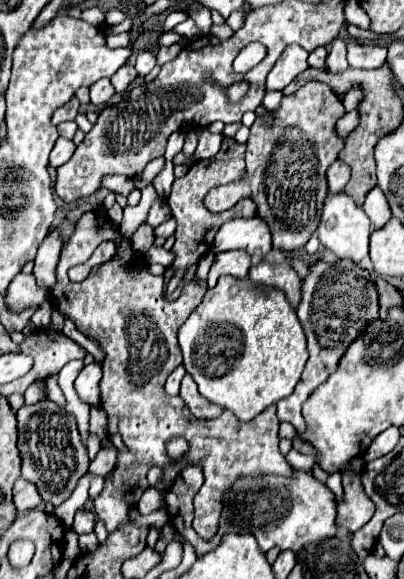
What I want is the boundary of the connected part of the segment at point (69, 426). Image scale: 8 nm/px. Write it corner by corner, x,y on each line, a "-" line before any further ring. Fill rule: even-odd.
52,401
20,407
16,411
18,419
18,449
22,457
22,477
34,483
44,501
60,505
66,501
78,479
88,471
88,451
80,441
76,427
76,417

